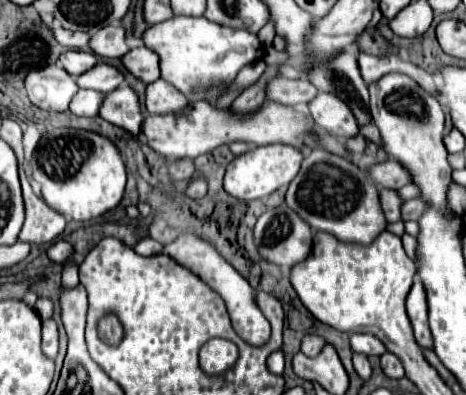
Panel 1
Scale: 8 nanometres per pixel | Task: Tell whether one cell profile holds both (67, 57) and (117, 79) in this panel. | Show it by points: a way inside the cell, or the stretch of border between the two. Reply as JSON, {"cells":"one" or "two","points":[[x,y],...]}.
{"cells":"two","points":[[76,79],[78,76],[84,74],[84,72],[87,72],[88,70],[94,68],[94,66],[96,66],[96,64],[100,61]]}

